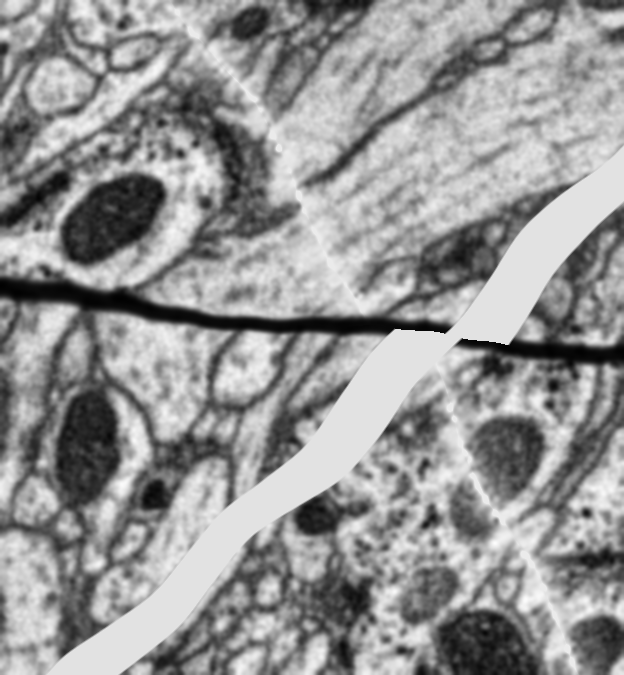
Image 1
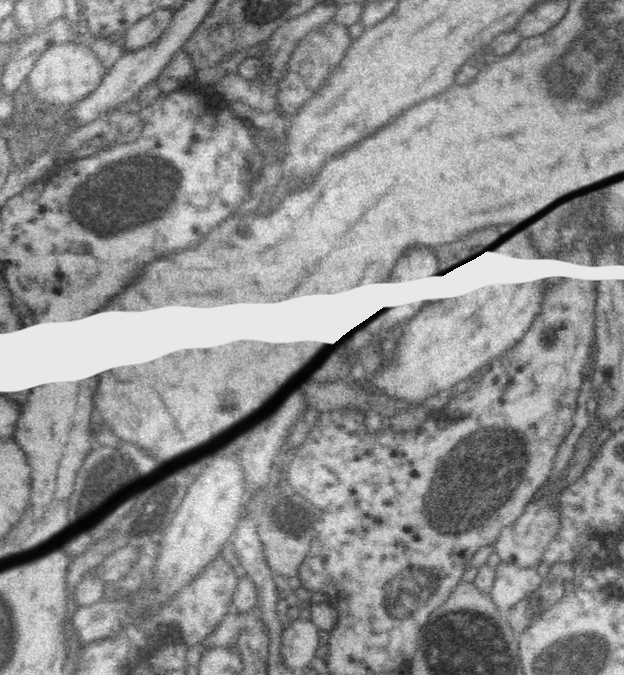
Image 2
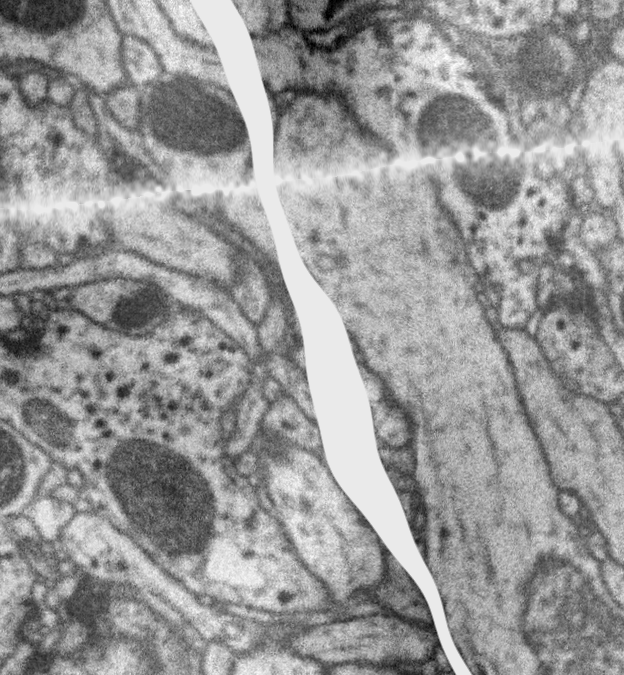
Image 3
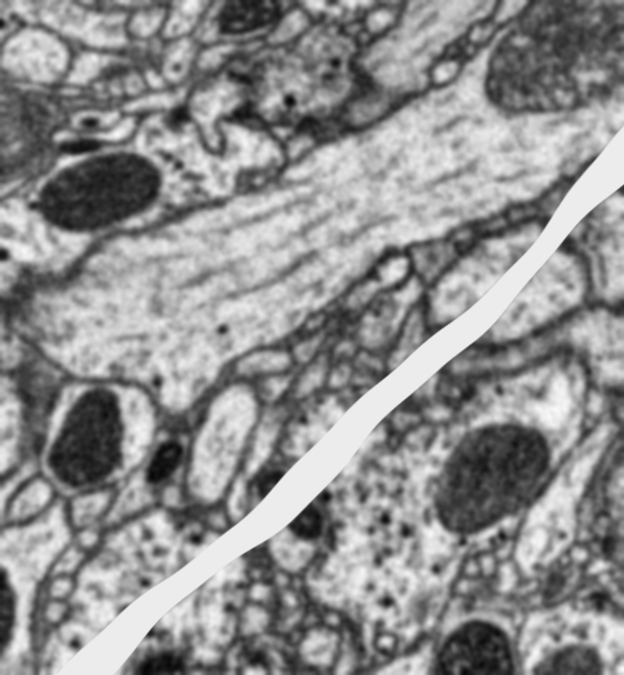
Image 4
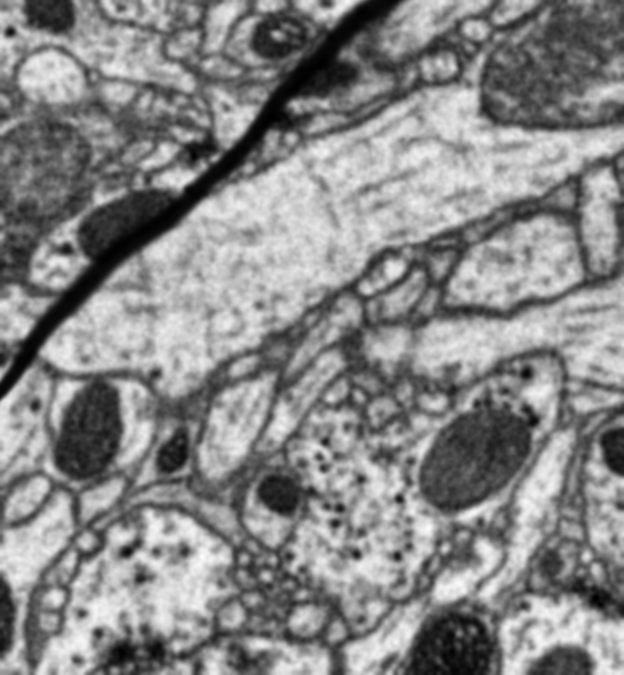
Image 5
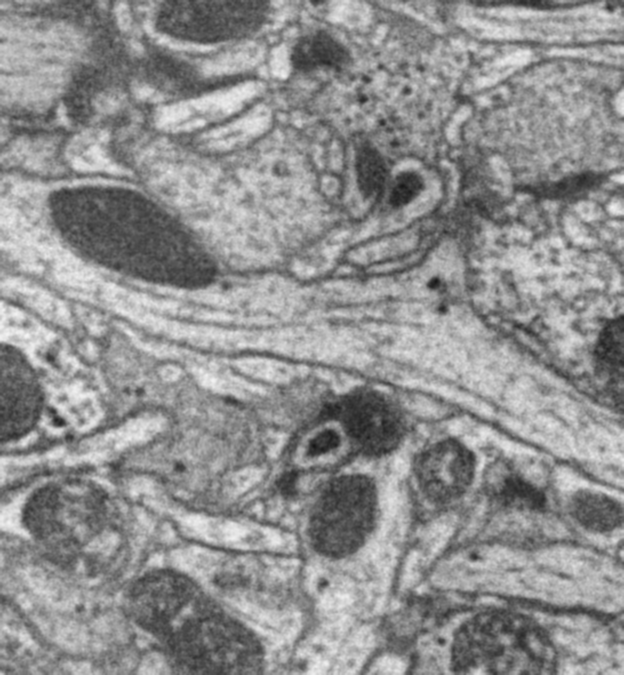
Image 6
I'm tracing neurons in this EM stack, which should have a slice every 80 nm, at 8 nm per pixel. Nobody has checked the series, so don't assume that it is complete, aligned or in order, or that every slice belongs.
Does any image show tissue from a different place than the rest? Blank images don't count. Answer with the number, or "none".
6

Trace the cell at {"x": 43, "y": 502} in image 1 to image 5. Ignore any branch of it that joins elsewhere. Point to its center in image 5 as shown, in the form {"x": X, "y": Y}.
{"x": 22, "y": 501}

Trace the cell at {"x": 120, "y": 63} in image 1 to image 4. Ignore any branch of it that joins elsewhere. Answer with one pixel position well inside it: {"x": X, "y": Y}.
{"x": 146, "y": 22}

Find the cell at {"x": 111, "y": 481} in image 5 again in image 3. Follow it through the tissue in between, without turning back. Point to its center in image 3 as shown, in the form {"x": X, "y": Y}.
{"x": 124, "y": 105}

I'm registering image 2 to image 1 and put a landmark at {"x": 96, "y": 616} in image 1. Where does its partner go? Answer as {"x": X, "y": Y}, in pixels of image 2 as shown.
{"x": 101, "y": 637}

